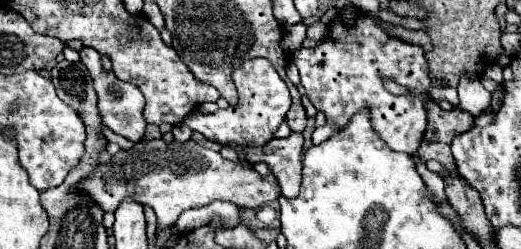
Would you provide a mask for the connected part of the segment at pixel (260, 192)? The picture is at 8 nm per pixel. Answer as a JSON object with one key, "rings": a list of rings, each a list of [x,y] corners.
{"rings":[[[141,140],[131,150],[117,152],[111,156],[109,164],[97,164],[89,176],[79,180],[77,190],[99,204],[103,212],[115,212],[123,198],[133,198],[139,204],[151,206],[157,214],[159,228],[173,226],[181,212],[205,206],[213,200],[227,200],[241,208],[261,208],[281,196],[279,182],[271,172],[261,178],[241,160],[225,160],[211,148],[199,146],[195,142],[185,142],[175,148],[161,140],[157,140],[153,148],[151,140]]]}

